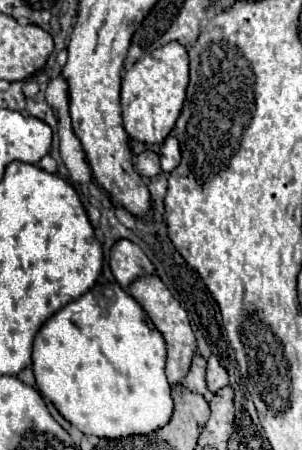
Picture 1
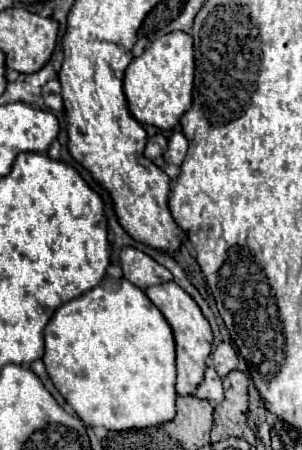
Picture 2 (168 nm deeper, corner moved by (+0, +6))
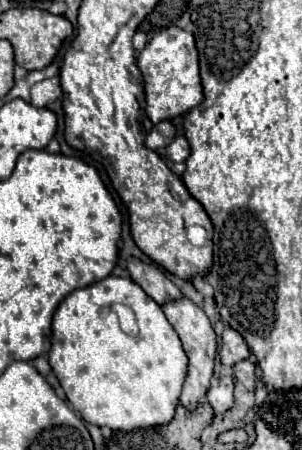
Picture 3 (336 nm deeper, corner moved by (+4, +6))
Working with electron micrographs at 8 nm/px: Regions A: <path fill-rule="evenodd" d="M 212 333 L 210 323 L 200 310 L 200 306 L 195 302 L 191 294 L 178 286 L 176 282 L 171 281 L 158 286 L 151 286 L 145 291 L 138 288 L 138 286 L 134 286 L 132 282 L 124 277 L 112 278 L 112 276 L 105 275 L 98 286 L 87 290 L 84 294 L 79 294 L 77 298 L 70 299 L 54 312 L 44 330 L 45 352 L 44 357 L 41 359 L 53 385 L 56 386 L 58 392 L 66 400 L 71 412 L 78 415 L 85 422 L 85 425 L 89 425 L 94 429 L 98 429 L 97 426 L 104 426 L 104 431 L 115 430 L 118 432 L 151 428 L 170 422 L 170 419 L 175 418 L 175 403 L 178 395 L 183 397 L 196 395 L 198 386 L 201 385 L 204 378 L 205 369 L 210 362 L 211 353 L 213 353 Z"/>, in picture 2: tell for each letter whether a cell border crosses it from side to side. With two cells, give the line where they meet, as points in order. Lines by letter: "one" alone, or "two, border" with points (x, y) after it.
A: two, border (145, 291), (147, 297), (167, 321), (173, 333), (176, 365), (174, 387), (179, 394)

